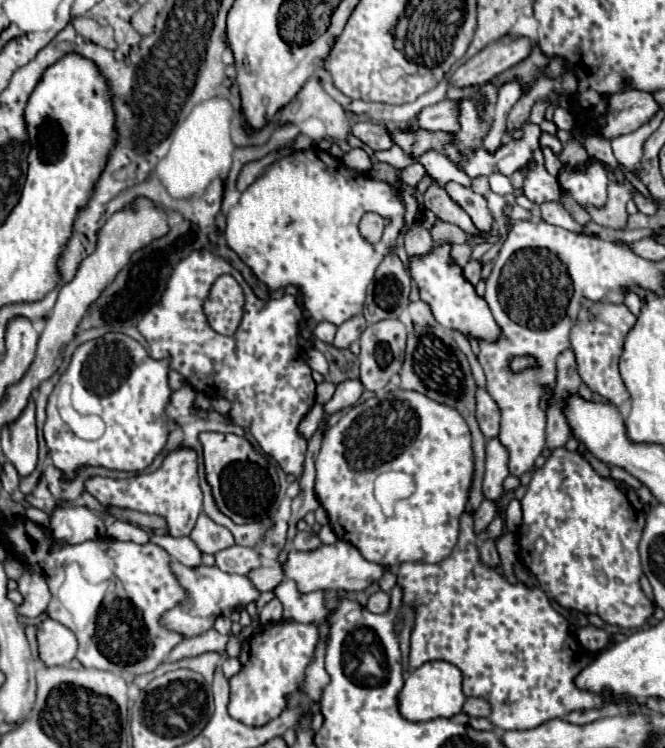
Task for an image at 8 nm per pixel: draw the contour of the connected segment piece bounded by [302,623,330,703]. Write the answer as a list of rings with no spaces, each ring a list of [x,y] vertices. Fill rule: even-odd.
[[[320,623],[320,641],[318,641],[318,649],[316,649],[316,657],[314,661],[308,665],[306,669],[306,679],[302,685],[302,691],[308,697],[308,703],[320,701],[322,697],[322,689],[324,685],[330,681],[326,669],[324,669],[324,641],[326,641],[326,633],[328,633],[328,625]]]

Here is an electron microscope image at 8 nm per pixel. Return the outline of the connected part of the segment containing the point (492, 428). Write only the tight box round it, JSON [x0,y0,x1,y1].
[476,389,500,439]

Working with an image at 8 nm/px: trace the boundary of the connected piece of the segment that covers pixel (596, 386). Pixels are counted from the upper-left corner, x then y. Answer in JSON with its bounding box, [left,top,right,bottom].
[570,301,636,407]

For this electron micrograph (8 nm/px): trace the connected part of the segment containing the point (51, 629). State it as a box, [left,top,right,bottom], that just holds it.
[38,619,76,667]

